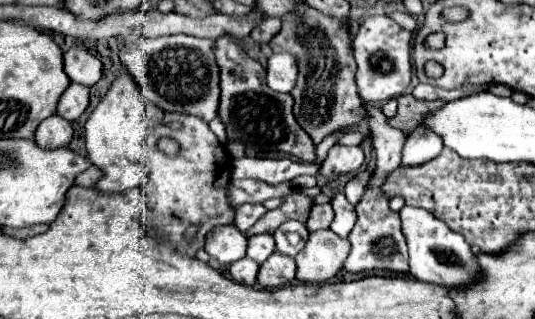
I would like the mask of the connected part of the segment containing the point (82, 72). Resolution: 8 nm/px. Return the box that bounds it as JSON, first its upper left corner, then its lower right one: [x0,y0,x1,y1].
[64,49,102,87]

